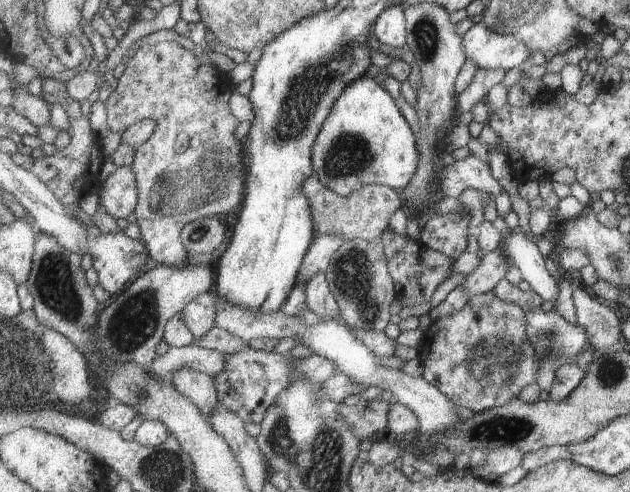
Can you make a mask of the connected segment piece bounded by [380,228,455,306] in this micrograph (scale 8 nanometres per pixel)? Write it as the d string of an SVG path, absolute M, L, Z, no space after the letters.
M391 228L382 234L380 240L384 244L390 273L395 282L396 298L403 306L429 303L435 290L441 286L441 282L445 282L449 276L454 274L453 264L455 264L455 260L438 250L429 248L421 240L417 242L417 240L403 236Z

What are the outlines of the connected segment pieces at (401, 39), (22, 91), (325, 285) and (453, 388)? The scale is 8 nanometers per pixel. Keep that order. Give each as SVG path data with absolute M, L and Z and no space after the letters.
M392 6L381 13L373 28L379 42L395 48L408 44L408 26L403 6Z
M26 86L13 90L13 104L19 114L28 118L36 127L50 124L51 105L42 97L33 96Z
M318 272L306 284L306 299L309 308L321 318L337 319L340 304L331 290L326 273Z
M490 292L470 297L460 311L435 319L424 331L423 343L419 348L428 381L449 396L456 405L469 408L475 413L505 406L511 399L518 398L527 385L537 382L537 372L542 363L542 358L527 334L526 311L523 303L515 305L503 302Z

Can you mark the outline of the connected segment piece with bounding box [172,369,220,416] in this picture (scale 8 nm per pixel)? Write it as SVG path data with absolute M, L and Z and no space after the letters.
M181 369L172 376L172 382L181 394L197 403L207 416L220 403L217 386L210 374Z

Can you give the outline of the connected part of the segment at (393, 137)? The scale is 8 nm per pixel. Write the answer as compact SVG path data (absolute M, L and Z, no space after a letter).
M367 75L350 82L332 108L312 150L317 176L341 196L367 185L387 185L401 192L415 176L420 164L417 134L399 110L398 102L376 78Z

